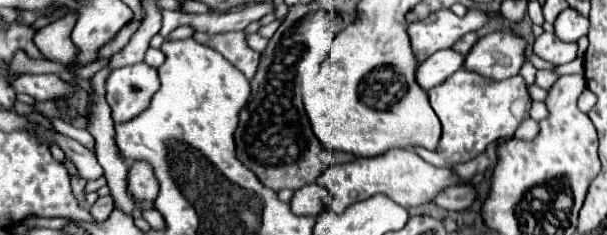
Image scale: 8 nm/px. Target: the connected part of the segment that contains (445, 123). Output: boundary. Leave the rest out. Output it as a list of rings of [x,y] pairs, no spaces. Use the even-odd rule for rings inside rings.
[[[463,68],[457,70],[443,84],[427,90],[427,96],[431,108],[441,120],[443,134],[437,150],[433,152],[425,148],[411,148],[411,150],[415,150],[423,160],[431,162],[437,168],[451,168],[455,164],[473,160],[497,138],[513,136],[517,126],[525,118],[529,118],[531,108],[531,98],[527,94],[527,86],[521,76],[495,82],[495,80],[483,80],[483,76]]]

